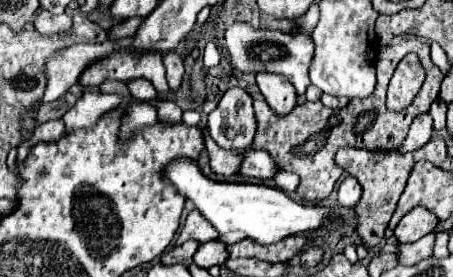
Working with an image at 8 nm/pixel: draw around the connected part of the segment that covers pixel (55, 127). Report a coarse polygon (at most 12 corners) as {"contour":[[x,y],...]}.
{"contour":[[62,120],[36,126],[18,146],[18,162],[26,160],[38,142],[56,142],[64,132]]}

